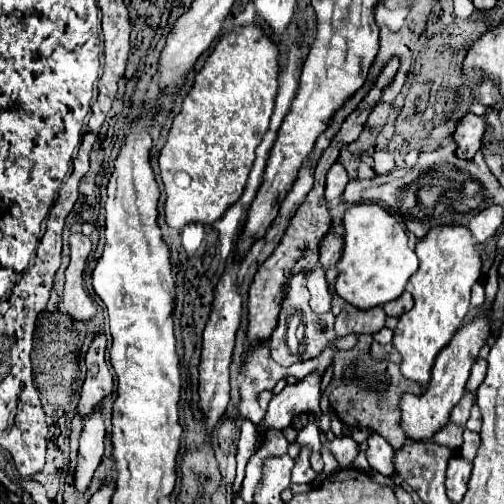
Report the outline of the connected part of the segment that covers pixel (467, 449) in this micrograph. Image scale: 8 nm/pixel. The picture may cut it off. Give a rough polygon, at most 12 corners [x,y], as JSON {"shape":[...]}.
{"shape":[[465,431],[461,457],[473,461],[479,449],[479,433]]}

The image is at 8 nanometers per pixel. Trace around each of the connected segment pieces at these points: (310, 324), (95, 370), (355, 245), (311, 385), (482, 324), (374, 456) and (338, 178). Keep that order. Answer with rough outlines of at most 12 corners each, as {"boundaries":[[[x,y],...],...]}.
{"boundaries":[[[307,271],[289,279],[271,357],[291,367],[335,339],[333,313],[309,309]],[[97,333],[85,359],[79,413],[87,417],[113,391],[105,335]],[[377,203],[343,215],[337,293],[397,299],[417,271],[401,219]],[[321,373],[287,385],[257,431],[285,429],[299,413],[319,415]],[[489,319],[463,325],[421,395],[401,395],[407,439],[429,441],[465,393]],[[377,433],[369,437],[367,461],[385,477],[393,475],[395,449]],[[339,161],[327,171],[325,199],[339,201],[349,177]]]}

